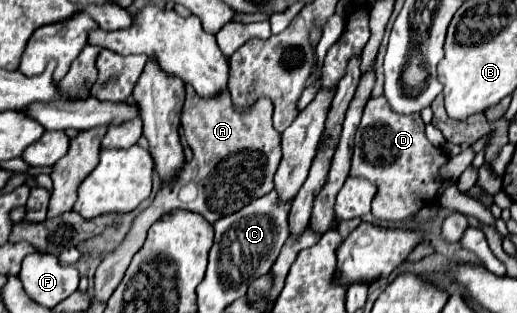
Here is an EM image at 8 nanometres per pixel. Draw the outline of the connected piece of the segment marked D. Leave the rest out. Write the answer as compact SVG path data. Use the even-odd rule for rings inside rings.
M372 97L362 113L362 121L356 129L352 151L352 177L364 177L376 185L376 197L372 201L372 215L382 221L404 221L414 217L422 207L436 199L440 189L440 167L448 155L444 149L434 147L424 135L424 121L420 113L398 115L386 103L386 97Z

